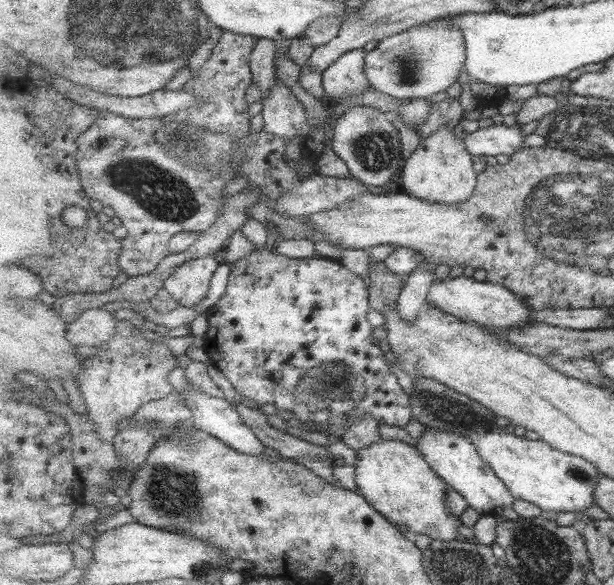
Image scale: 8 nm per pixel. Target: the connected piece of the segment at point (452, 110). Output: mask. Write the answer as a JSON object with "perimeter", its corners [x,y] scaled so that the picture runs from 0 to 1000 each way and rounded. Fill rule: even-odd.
{"perimeter":[[[728,166],[718,174],[704,178],[704,193],[697,207],[679,219],[686,239],[702,232],[717,215],[731,214],[738,221],[756,202],[754,193],[746,166]]]}

